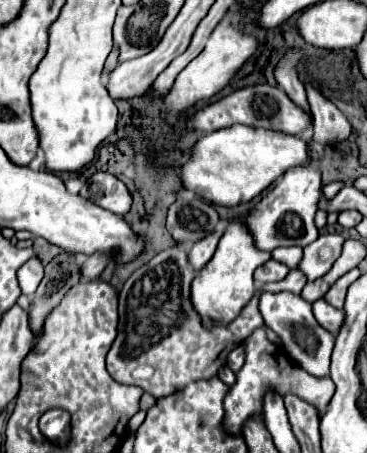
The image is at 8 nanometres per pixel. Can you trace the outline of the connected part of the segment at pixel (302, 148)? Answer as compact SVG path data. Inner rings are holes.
M235 124L203 136L193 146L191 158L181 168L181 180L187 190L197 192L213 204L237 206L241 202L251 202L281 174L285 174L285 170L307 162L307 140L301 136Z

